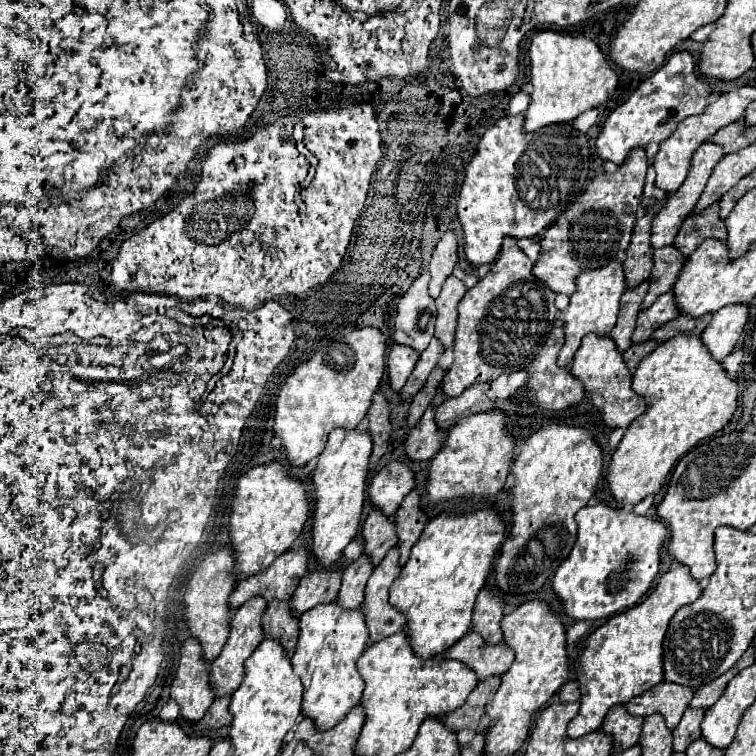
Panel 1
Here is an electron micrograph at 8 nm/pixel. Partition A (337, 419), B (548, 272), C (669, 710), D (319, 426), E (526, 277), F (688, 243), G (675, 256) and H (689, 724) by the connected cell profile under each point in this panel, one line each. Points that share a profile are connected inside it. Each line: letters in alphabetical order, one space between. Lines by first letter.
A D
B
C
E
F
G
H

